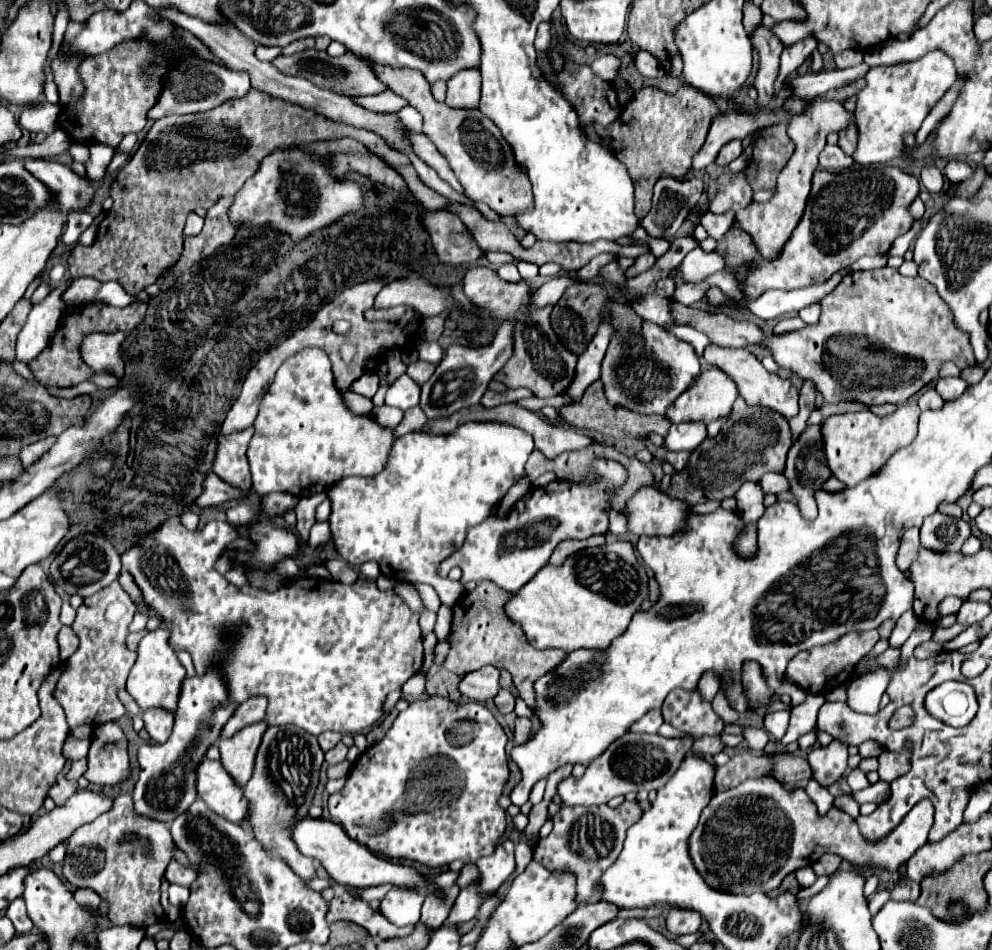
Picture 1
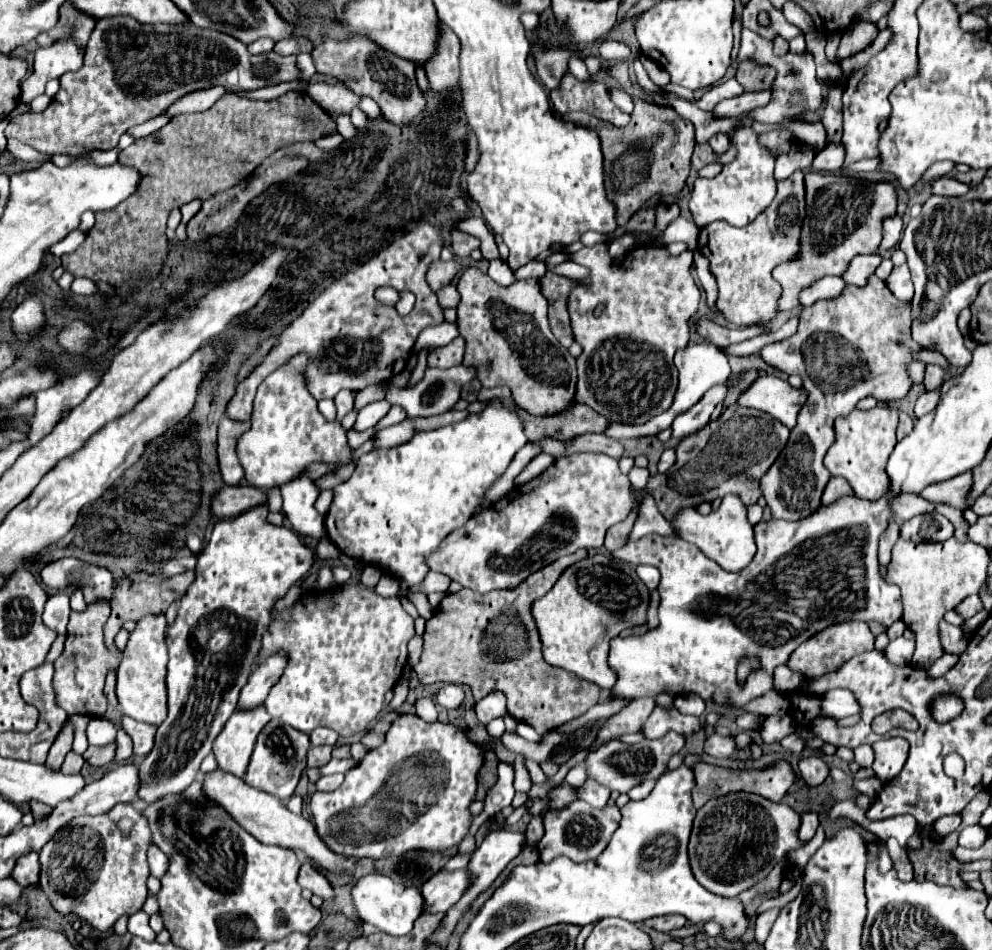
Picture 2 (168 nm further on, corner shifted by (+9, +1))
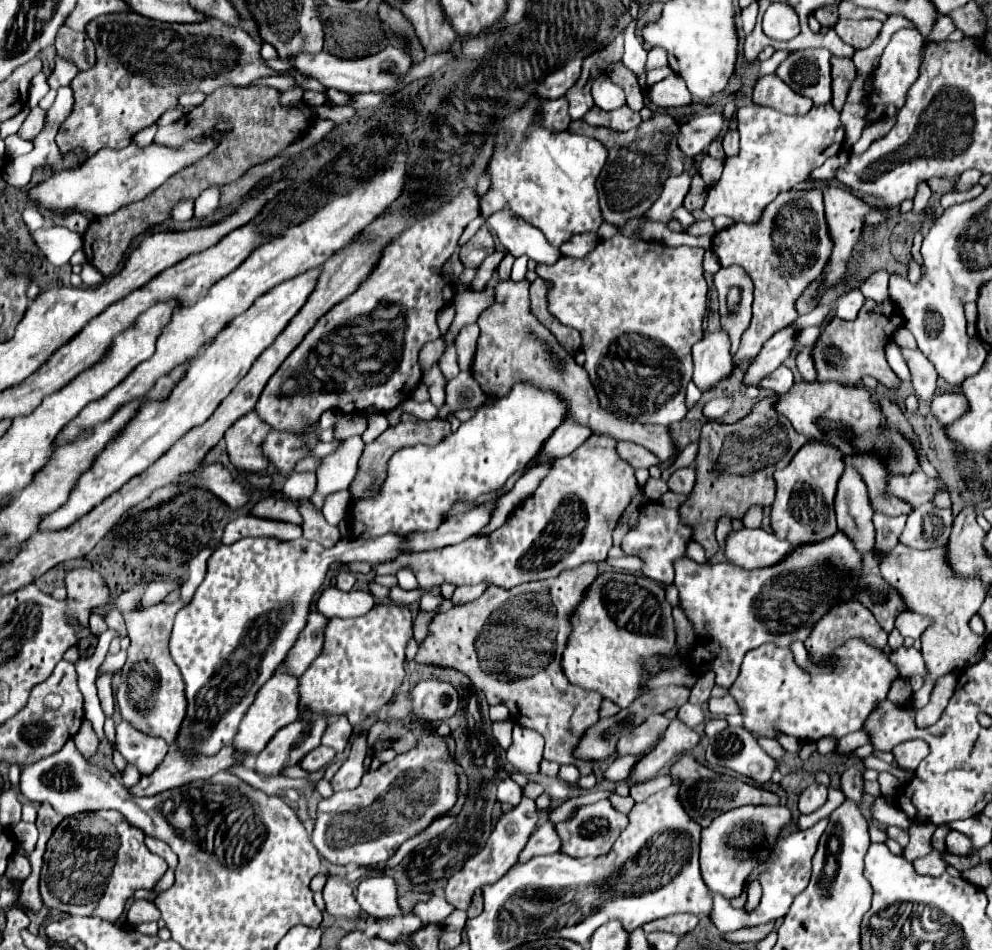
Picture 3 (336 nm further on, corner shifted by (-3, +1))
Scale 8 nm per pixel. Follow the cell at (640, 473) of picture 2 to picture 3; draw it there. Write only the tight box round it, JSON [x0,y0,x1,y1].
[643,477,669,501]

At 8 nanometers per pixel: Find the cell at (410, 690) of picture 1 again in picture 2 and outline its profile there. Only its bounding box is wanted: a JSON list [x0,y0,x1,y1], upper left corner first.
[415,697,437,721]

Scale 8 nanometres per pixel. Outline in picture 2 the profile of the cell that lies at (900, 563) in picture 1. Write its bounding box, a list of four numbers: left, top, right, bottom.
[879,521,899,575]

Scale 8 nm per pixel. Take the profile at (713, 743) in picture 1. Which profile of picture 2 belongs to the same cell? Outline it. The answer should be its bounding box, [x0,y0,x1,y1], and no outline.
[705,733,735,757]

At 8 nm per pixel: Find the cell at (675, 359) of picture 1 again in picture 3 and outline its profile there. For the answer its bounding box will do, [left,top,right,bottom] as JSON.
[537,235,707,425]

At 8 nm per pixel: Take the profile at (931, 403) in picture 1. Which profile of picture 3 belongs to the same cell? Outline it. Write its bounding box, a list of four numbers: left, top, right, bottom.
[931,393,969,425]

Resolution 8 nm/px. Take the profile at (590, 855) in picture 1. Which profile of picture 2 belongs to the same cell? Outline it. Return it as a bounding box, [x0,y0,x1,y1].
[537,801,621,863]

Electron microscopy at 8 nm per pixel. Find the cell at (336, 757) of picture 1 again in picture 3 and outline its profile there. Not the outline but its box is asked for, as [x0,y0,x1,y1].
[299,745,335,773]

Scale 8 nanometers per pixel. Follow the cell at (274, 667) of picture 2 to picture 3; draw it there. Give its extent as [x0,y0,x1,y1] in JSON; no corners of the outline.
[285,613,327,675]

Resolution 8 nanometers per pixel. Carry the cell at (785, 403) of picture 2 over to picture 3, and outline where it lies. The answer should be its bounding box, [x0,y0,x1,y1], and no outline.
[777,381,919,475]

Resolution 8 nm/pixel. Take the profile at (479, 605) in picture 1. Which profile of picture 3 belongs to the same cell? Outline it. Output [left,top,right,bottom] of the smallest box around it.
[415,563,603,777]

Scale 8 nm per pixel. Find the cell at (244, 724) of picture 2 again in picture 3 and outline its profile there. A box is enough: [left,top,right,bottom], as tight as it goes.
[233,667,299,755]

